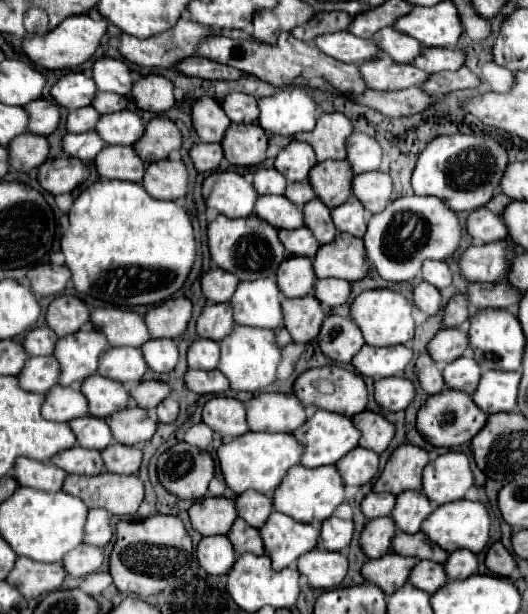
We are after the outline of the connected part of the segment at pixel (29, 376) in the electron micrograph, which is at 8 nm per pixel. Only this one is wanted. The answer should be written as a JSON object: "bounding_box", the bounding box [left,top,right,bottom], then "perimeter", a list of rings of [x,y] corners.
{"bounding_box":[18,356,60,394],"perimeter":[[[52,356],[42,358],[28,358],[22,374],[18,374],[18,386],[26,392],[44,394],[50,386],[58,384],[60,366]]]}

